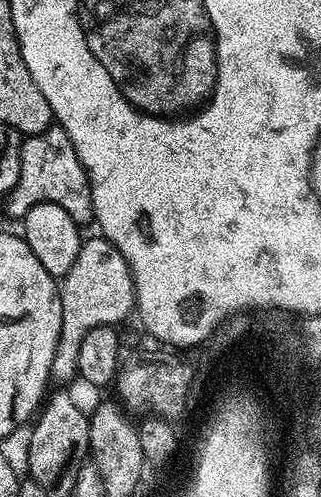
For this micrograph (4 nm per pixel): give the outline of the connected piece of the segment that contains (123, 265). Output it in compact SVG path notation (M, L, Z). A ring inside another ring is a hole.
M100 235L86 236L79 247L79 255L75 255L75 263L71 263L71 271L60 278L61 306L63 307L63 323L61 338L55 347L52 380L69 381L77 377L77 356L79 343L83 343L83 335L100 325L116 326L117 321L124 319L135 309L133 296L133 276L129 264L113 244Z

